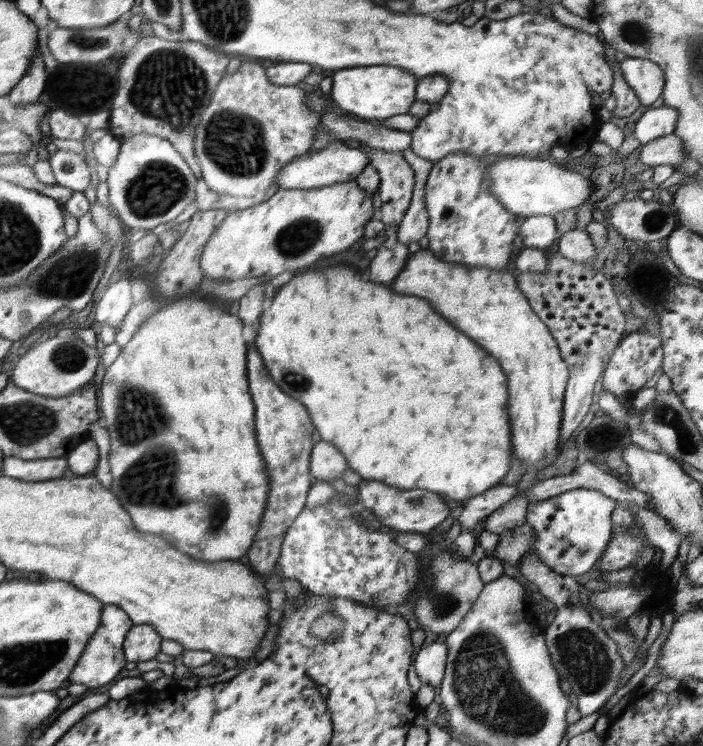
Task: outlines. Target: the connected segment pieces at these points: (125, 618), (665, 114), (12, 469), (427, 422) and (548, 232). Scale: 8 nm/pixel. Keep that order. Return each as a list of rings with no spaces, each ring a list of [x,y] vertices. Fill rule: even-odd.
[[[105,605],[102,609],[100,626],[86,643],[86,648],[82,651],[79,661],[69,674],[66,685],[86,684],[88,688],[98,688],[112,682],[122,668],[130,666],[125,659],[123,646],[126,635],[133,626],[130,617],[120,607]]]
[[[662,105],[646,110],[634,126],[635,141],[646,144],[655,138],[674,132],[679,112],[674,107]]]
[[[65,457],[28,459],[6,458],[4,460],[4,474],[10,478],[26,480],[26,482],[44,482],[60,478],[68,470]]]
[[[330,266],[318,272],[304,272],[294,275],[288,284],[277,289],[272,305],[259,318],[255,336],[255,349],[264,361],[266,370],[282,392],[290,398],[302,402],[310,412],[323,441],[332,443],[347,460],[347,466],[363,479],[383,482],[403,490],[425,489],[438,494],[446,494],[450,499],[463,501],[472,499],[499,484],[512,464],[513,444],[511,424],[506,412],[508,402],[507,376],[498,362],[476,346],[468,336],[454,330],[446,320],[432,312],[428,302],[414,296],[394,294],[388,286],[368,284],[362,280],[360,272],[348,266]]]
[[[552,215],[528,216],[522,222],[518,237],[527,248],[552,251],[559,238],[559,229]]]

